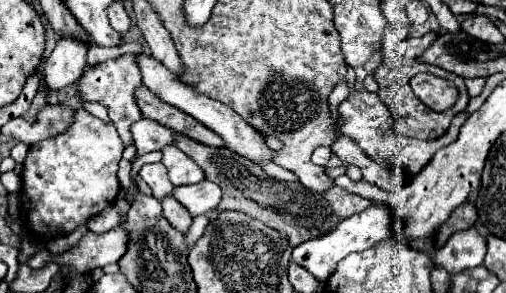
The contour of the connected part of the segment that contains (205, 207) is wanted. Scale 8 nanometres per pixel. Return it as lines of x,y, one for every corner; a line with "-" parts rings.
204,179
194,185
174,187
174,197
188,209
192,217
196,217
218,209
222,201
222,189
216,183

